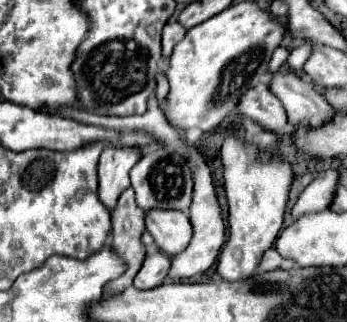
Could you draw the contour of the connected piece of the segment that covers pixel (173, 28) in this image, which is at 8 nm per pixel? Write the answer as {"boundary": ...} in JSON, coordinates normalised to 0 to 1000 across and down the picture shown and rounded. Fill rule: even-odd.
{"boundary":[[[487,65],[476,84],[470,84],[470,177],[493,171],[499,146],[533,115],[539,90],[516,78],[516,65]]]}

